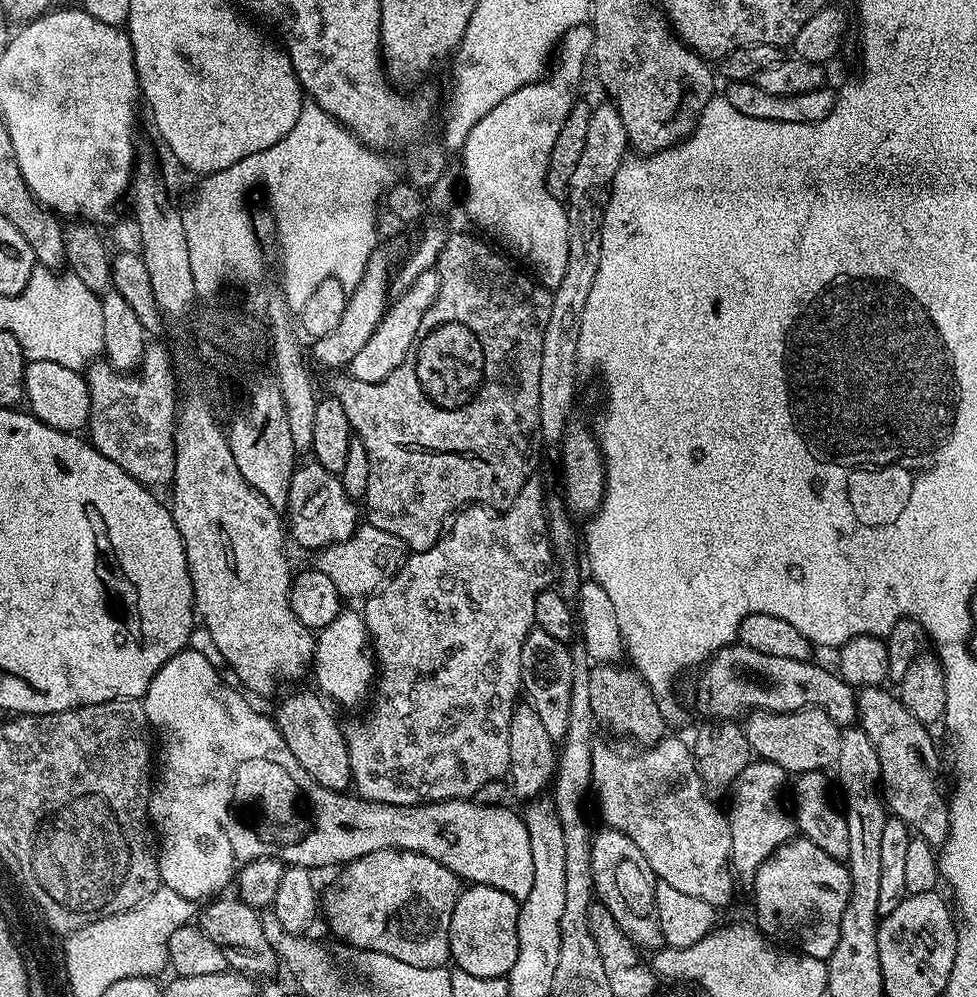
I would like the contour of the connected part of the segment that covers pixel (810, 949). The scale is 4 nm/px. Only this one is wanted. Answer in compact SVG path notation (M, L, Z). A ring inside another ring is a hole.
M793 838L778 846L778 850L774 850L774 854L770 854L766 862L762 862L756 876L750 882L750 888L752 900L756 903L754 924L765 936L776 942L783 942L810 958L818 958L825 962L831 958L838 943L842 912L846 908L847 899L850 898L850 874L841 861L830 858L830 854L814 846L814 842Z

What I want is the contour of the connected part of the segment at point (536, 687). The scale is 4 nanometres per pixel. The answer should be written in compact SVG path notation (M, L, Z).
M533 627L526 642L522 642L522 678L523 695L527 703L538 710L542 726L546 726L550 738L562 742L566 738L566 726L570 726L570 696L572 694L572 653L568 644L550 638L542 629Z

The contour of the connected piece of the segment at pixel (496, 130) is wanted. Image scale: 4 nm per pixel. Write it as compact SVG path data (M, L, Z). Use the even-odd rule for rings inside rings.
M587 23L576 25L566 33L558 45L558 51L554 56L554 63L551 65L550 71L543 78L533 81L532 84L522 86L521 89L510 94L510 98L505 98L502 102L498 102L498 106L494 106L494 110L490 110L490 114L486 114L486 118L478 118L474 128L470 130L470 134L466 134L466 140L462 149L464 155L464 208L468 211L468 216L480 228L485 228L489 232L489 237L497 236L503 247L509 253L517 252L526 263L529 264L531 275L535 277L539 283L543 284L549 290L555 290L558 282L562 282L562 277L566 275L566 257L570 250L570 234L568 233L568 210L558 197L552 197L550 190L547 189L547 164L550 162L550 150L554 147L554 140L558 136L559 130L562 128L567 114L571 112L573 105L577 103L576 91L580 88L580 79L584 76L584 63L589 63L592 55L592 30Z

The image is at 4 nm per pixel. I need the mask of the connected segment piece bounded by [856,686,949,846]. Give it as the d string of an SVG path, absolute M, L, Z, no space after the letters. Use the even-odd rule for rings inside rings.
M884 686L861 687L856 696L856 715L858 726L874 742L880 759L880 778L882 781L882 799L887 811L895 819L907 824L919 839L933 846L942 846L948 837L948 800L940 793L940 756L936 753L936 744L932 741L929 725L919 721L906 708L899 695L887 692Z

